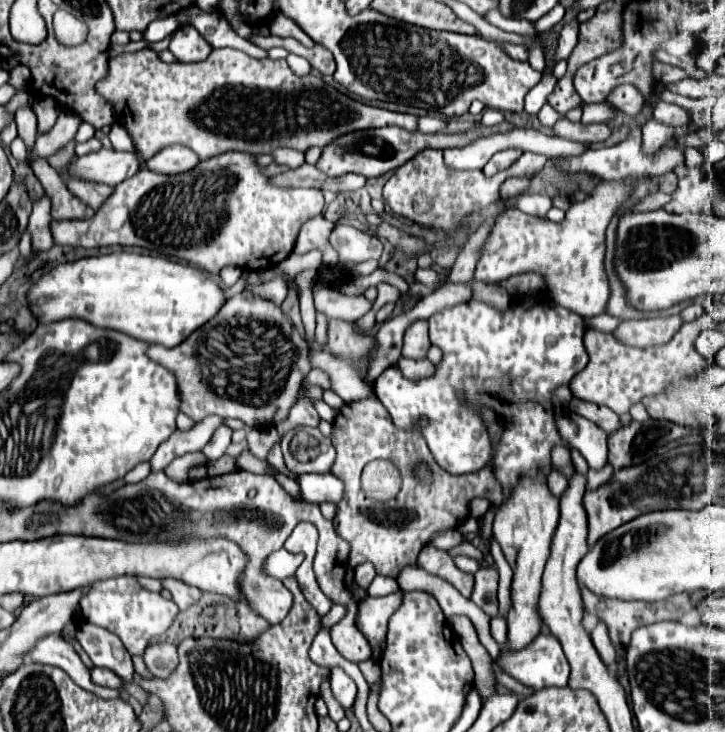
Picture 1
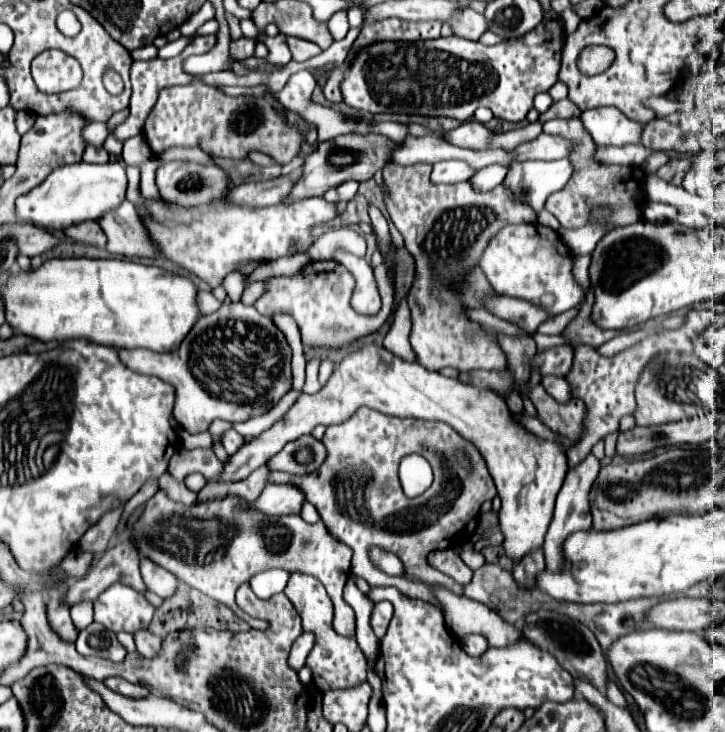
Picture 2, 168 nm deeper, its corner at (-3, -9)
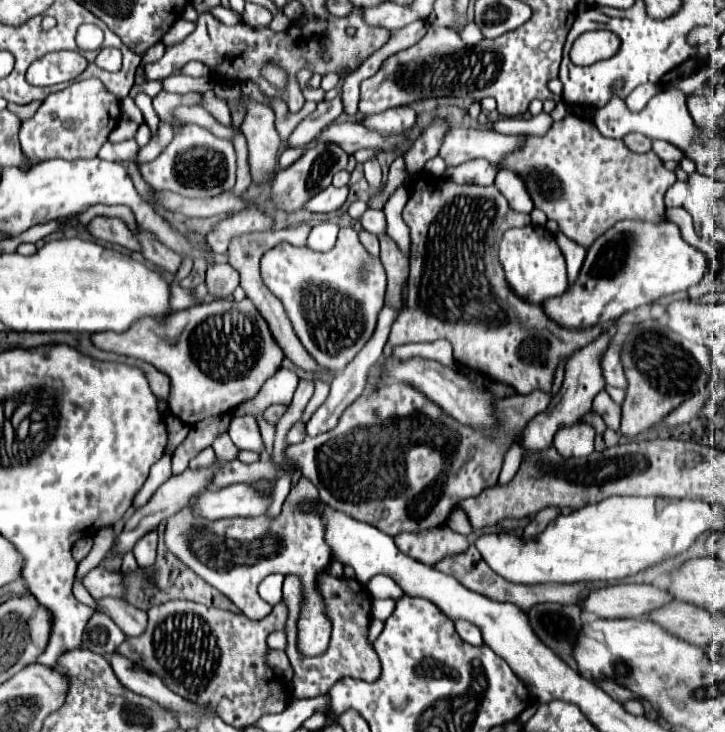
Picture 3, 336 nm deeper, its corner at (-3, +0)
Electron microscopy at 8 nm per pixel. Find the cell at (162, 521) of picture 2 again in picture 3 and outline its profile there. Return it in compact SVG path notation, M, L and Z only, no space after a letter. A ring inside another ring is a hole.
M301 476L299 482L291 488L287 502L283 504L283 512L275 520L259 516L205 522L193 518L191 512L183 508L169 520L165 530L165 544L195 574L199 574L205 582L209 582L213 588L231 598L231 602L251 620L261 620L271 612L271 606L265 604L257 594L259 582L273 573L299 576L305 596L305 610L301 610L301 620L297 622L297 648L299 654L319 656L327 650L331 622L325 618L324 601L315 588L315 578L327 568L333 556L331 548L325 544L323 538L323 520L311 512L297 512L297 502L303 498L319 500L317 488L309 484L305 476Z

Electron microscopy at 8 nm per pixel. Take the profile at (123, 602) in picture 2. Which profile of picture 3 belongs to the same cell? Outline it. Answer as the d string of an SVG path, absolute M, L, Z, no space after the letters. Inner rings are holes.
M93 568L93 570L89 570L83 576L83 584L89 590L89 594L93 598L97 598L97 600L99 598L107 598L107 596L123 598L123 594L121 594L121 590L123 590L121 576L115 574L115 572L107 572L105 568Z

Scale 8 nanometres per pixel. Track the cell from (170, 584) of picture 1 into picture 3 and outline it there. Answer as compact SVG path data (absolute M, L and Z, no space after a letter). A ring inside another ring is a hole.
M153 530L151 534L145 534L133 548L137 564L143 568L151 566L155 562L155 550L157 550L157 532Z

